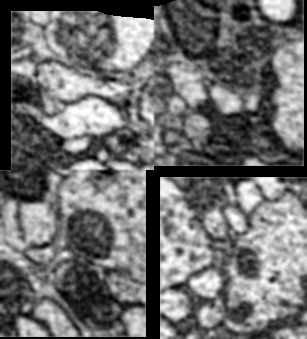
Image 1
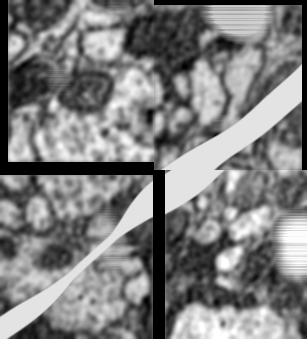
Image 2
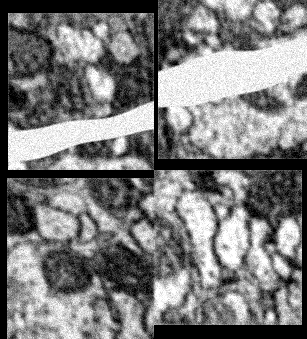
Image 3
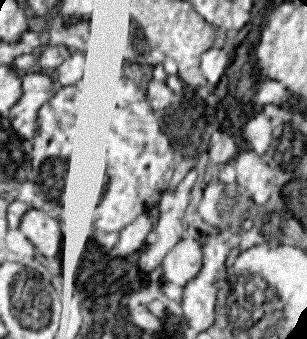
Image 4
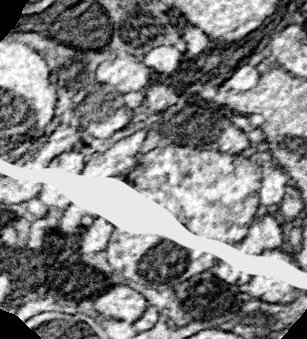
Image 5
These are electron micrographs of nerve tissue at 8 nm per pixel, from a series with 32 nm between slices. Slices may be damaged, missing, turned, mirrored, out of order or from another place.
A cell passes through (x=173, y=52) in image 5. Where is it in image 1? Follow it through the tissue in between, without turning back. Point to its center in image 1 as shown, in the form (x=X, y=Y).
(x=226, y=103)

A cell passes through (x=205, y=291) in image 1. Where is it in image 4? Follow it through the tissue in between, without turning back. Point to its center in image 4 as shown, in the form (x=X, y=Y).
(x=70, y=69)

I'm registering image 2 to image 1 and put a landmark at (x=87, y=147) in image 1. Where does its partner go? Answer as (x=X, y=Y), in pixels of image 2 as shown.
(x=178, y=92)

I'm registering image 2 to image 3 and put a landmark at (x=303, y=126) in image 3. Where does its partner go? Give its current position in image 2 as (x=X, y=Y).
(x=5, y=284)

